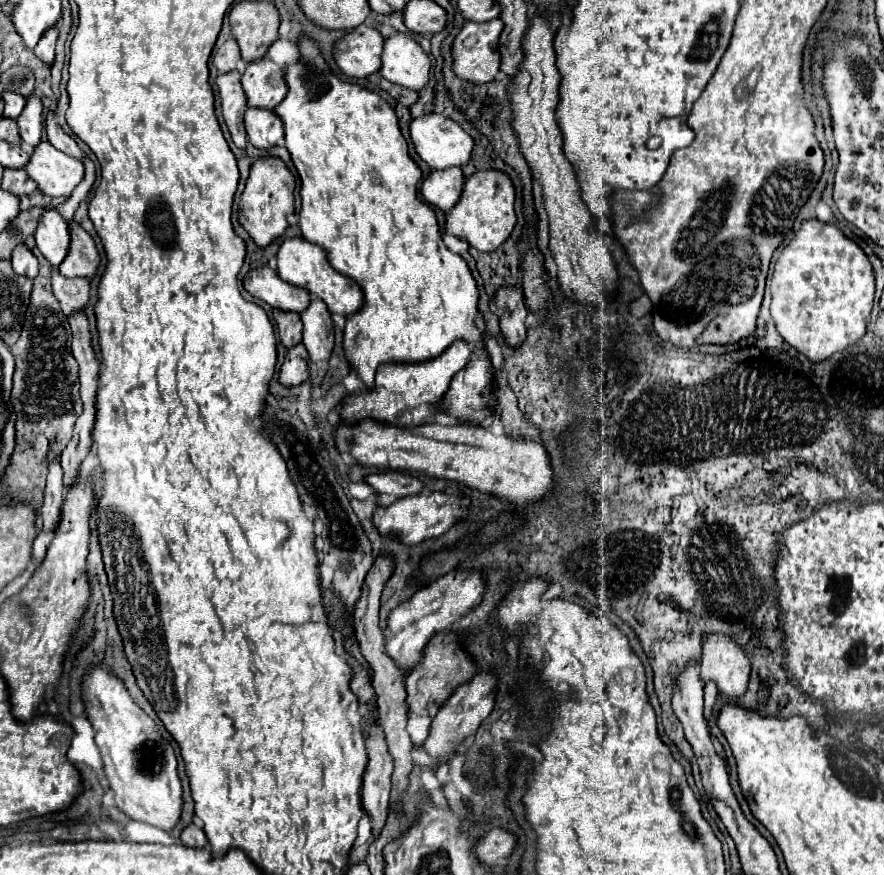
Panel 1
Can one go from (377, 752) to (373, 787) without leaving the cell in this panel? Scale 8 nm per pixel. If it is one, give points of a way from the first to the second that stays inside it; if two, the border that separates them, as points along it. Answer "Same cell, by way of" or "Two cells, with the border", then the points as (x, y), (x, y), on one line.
Same cell, by way of (370, 787)

